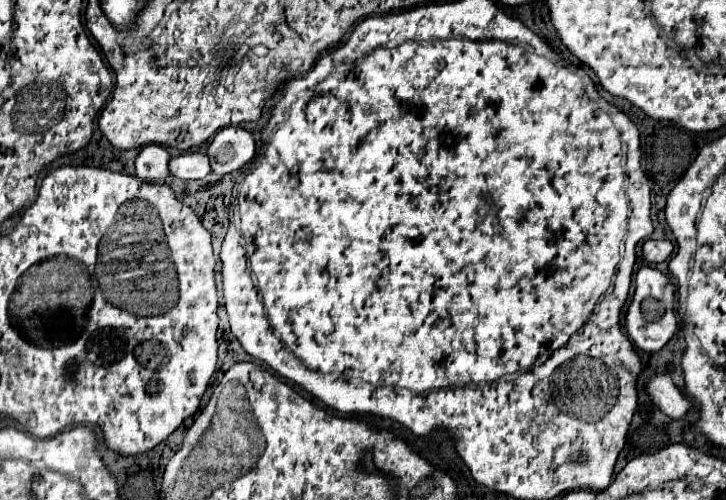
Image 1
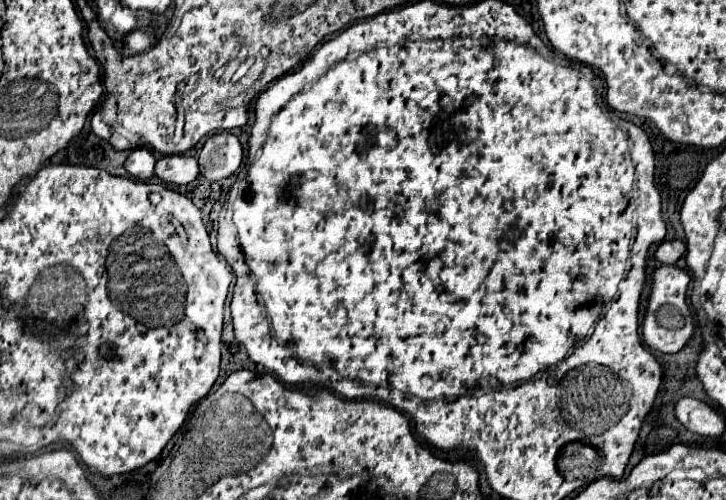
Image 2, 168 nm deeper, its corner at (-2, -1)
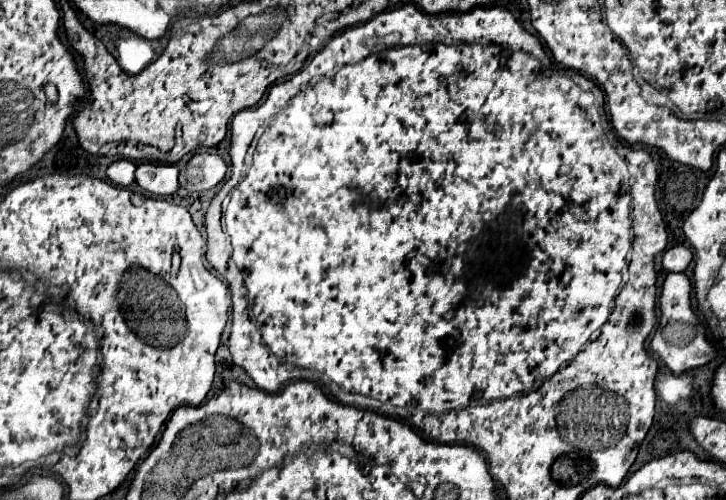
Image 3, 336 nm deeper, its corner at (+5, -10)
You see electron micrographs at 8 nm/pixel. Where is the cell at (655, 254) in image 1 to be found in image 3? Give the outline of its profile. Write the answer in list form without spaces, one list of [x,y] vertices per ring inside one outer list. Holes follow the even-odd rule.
[[[674,245],[672,249],[664,251],[662,267],[666,271],[686,271],[690,261],[692,261],[692,251],[684,245]]]

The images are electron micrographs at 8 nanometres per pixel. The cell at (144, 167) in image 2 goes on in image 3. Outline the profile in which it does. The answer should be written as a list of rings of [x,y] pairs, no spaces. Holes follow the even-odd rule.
[[[118,159],[118,161],[114,161],[114,163],[106,169],[106,175],[108,175],[108,179],[110,179],[112,183],[126,187],[126,185],[134,183],[134,171],[136,171],[136,165],[134,165],[132,161],[128,161],[128,159]]]

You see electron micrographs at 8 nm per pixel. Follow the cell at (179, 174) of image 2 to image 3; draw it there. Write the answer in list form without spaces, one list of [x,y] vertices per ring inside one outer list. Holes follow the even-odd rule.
[[[142,163],[136,167],[134,181],[148,193],[170,195],[178,189],[178,169],[164,163]]]

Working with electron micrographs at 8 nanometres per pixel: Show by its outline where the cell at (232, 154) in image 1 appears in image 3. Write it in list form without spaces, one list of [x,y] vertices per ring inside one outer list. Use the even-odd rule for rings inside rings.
[[[196,153],[180,175],[180,187],[188,191],[206,191],[216,187],[226,175],[226,163],[214,153]]]

